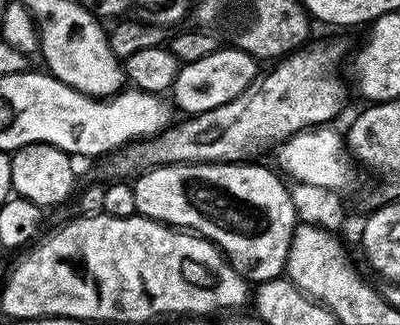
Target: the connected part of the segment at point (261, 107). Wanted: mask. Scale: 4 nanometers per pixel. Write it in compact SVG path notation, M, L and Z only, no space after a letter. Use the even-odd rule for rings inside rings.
M317 41L306 44L300 49L280 58L274 69L258 72L257 78L231 103L223 103L223 107L215 107L211 111L194 113L184 118L182 125L174 124L158 133L156 137L146 137L134 141L112 154L113 169L117 175L136 174L138 171L153 169L156 165L182 165L183 163L245 163L256 153L261 153L265 145L276 147L288 137L294 137L304 129L316 129L328 126L341 113L345 105L345 85L337 74L337 64L345 53L345 45L341 41Z

